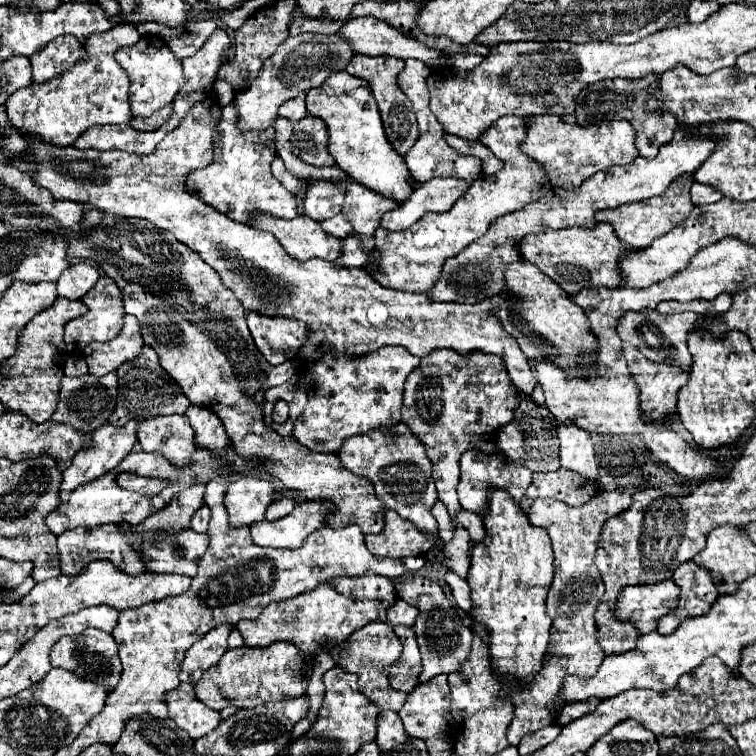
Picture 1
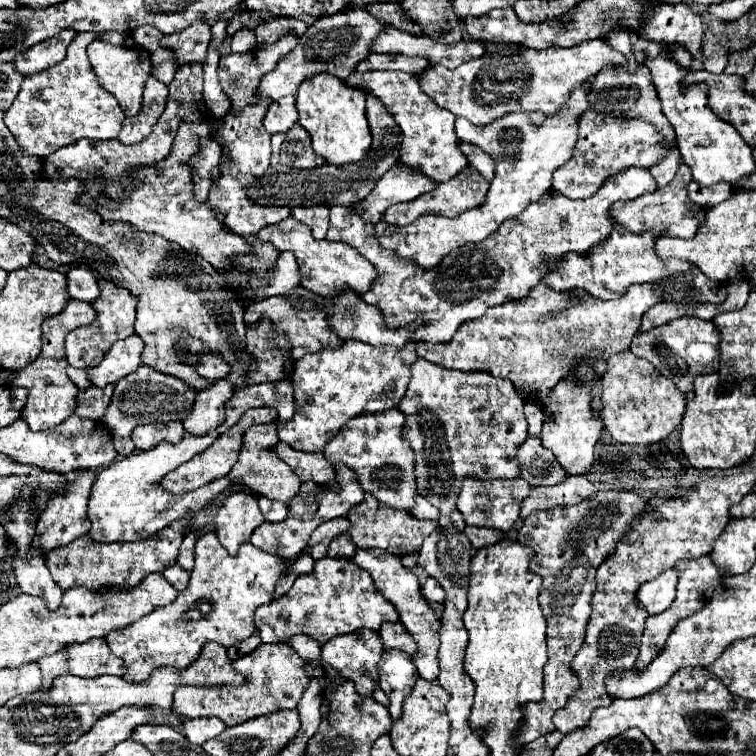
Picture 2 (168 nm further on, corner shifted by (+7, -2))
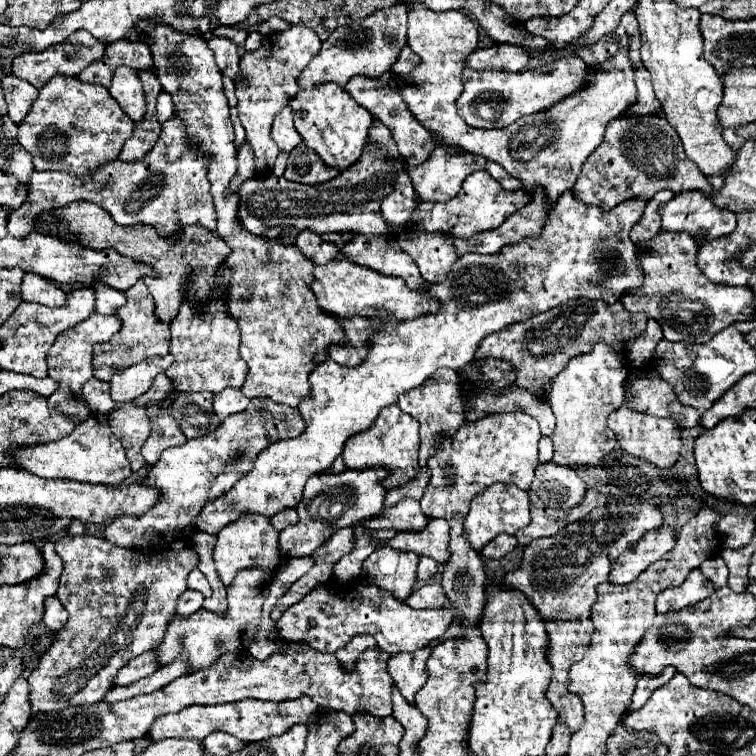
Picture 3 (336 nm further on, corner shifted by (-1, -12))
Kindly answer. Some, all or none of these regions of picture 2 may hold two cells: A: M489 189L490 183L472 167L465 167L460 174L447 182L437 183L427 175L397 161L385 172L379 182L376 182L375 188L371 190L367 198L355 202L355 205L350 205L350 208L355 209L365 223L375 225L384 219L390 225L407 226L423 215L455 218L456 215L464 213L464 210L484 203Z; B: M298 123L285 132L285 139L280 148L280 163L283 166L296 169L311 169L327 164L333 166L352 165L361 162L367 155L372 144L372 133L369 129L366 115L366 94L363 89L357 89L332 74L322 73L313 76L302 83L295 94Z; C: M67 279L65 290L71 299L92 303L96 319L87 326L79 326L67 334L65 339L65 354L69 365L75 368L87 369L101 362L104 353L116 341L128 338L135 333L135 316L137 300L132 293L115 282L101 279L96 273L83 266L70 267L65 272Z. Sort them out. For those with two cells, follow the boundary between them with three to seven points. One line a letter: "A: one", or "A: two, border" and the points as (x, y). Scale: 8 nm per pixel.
A: two, border (437, 183), (434, 188), (421, 193), (413, 199), (395, 203), (382, 214), (383, 218)
B: two, border (298, 123), (309, 135), (313, 151), (323, 157), (326, 162)
C: two, border (98, 278), (99, 293), (94, 303)

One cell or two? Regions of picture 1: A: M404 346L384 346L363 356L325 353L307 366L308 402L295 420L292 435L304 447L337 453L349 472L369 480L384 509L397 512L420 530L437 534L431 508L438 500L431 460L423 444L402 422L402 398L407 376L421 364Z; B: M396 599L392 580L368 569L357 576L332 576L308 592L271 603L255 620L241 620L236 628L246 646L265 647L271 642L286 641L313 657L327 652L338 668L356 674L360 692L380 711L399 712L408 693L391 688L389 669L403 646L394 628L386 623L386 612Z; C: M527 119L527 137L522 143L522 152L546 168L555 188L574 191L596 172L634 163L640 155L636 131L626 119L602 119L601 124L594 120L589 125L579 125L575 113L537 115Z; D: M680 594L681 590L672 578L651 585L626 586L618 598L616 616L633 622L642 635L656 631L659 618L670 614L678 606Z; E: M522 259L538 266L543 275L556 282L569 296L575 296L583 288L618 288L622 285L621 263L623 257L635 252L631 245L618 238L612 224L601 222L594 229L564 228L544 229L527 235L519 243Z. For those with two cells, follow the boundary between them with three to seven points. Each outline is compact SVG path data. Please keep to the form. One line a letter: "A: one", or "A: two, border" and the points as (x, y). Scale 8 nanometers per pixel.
A: two, border (401, 421), (389, 426), (376, 427), (364, 433), (350, 435), (337, 448), (337, 452)
B: two, border (385, 622), (366, 623), (327, 652)
C: one
D: one
E: one

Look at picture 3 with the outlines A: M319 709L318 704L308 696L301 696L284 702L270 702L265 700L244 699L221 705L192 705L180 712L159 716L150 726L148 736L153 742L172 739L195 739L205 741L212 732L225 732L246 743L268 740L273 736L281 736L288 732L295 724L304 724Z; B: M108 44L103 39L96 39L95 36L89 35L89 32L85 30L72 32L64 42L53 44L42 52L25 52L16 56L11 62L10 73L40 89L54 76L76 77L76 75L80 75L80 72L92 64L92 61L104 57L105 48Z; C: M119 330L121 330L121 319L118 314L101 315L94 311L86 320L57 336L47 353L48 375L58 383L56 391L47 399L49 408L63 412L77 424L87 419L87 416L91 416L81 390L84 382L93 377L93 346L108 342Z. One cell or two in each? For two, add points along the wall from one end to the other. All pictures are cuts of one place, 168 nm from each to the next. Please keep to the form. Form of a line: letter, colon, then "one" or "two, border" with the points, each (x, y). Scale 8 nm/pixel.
A: one
B: one
C: one

